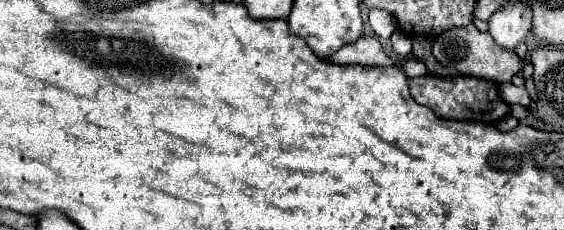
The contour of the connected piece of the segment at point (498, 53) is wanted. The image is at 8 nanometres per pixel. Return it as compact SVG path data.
M474 23L466 25L466 27L454 27L448 29L446 33L442 33L434 47L432 47L434 57L446 65L446 67L454 67L456 71L464 73L464 75L472 75L472 77L484 77L484 79L492 79L496 83L504 83L510 81L512 75L516 75L522 67L524 67L524 59L520 59L516 55L514 49L504 49L500 47L492 35L486 31L478 31Z

